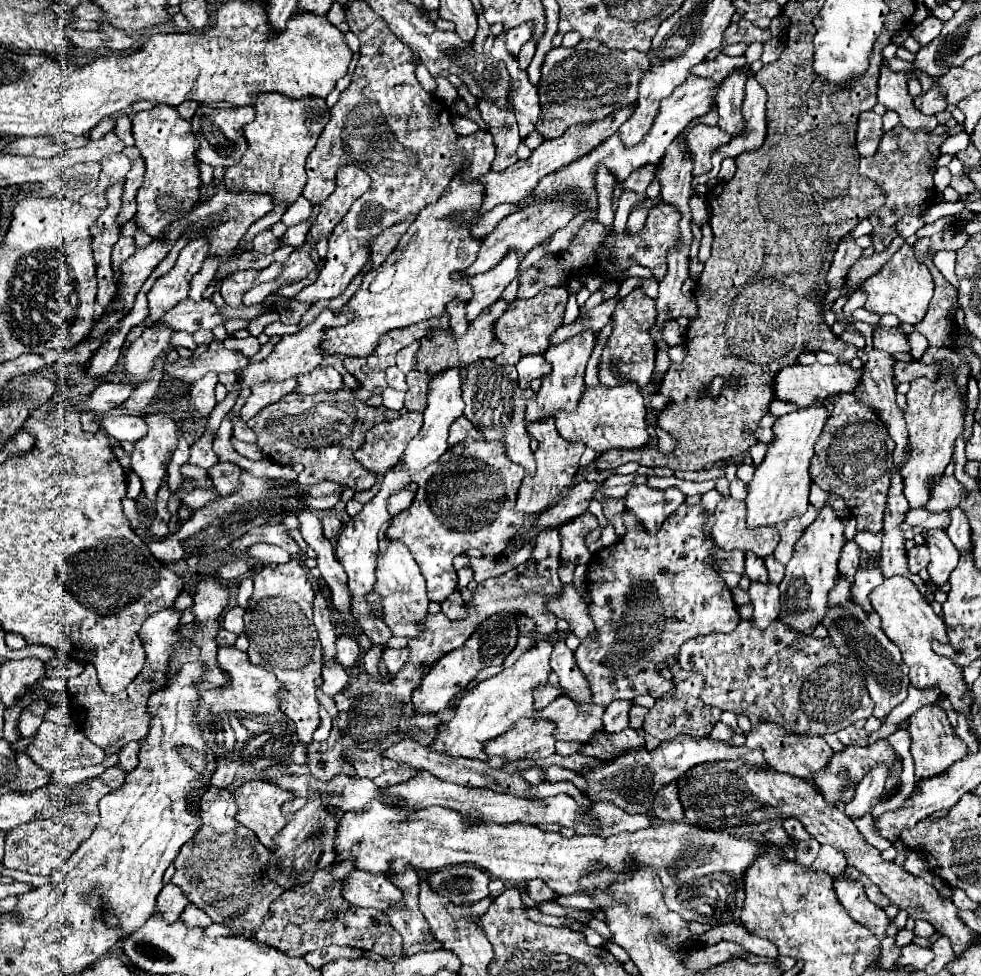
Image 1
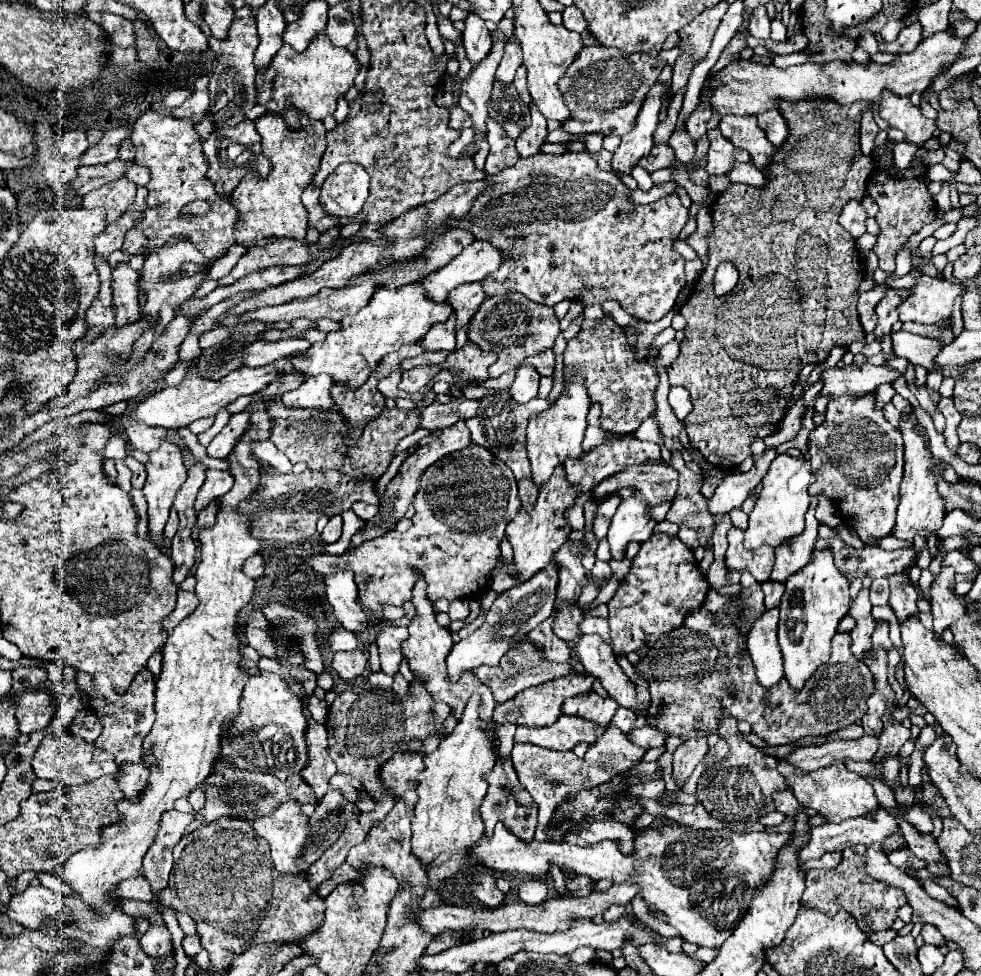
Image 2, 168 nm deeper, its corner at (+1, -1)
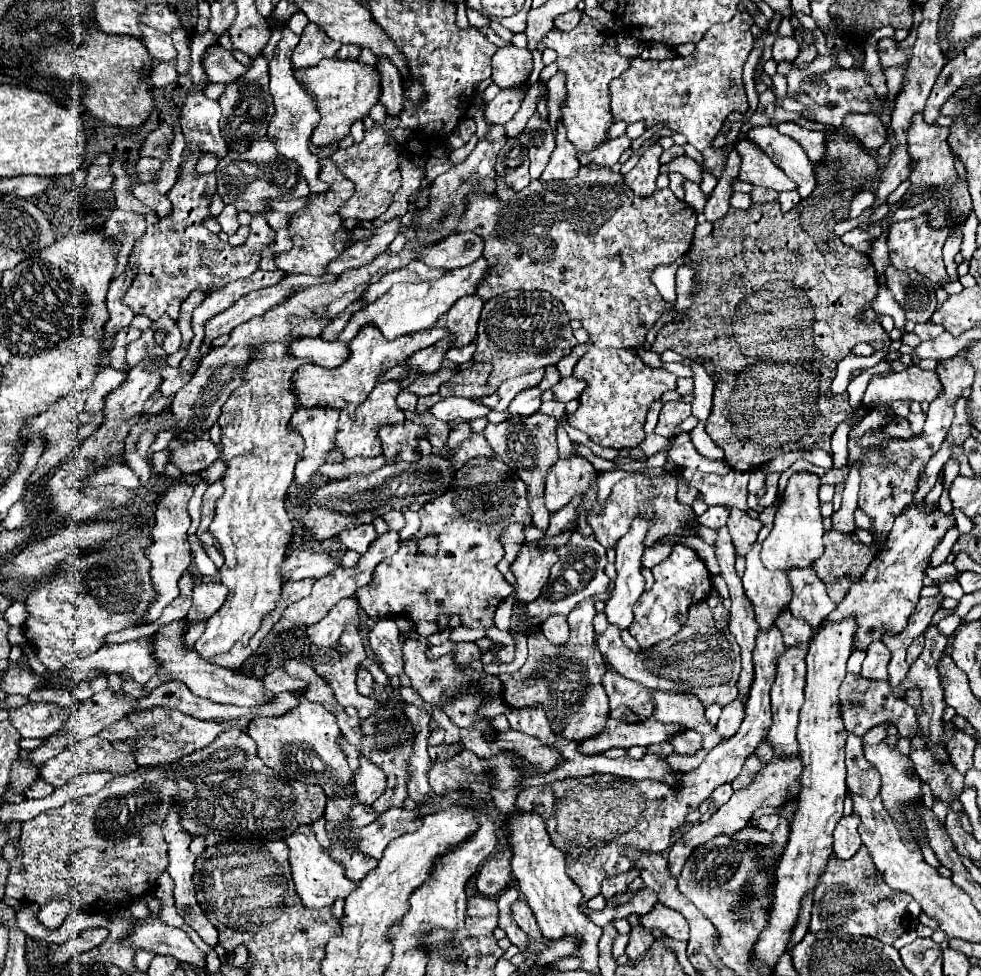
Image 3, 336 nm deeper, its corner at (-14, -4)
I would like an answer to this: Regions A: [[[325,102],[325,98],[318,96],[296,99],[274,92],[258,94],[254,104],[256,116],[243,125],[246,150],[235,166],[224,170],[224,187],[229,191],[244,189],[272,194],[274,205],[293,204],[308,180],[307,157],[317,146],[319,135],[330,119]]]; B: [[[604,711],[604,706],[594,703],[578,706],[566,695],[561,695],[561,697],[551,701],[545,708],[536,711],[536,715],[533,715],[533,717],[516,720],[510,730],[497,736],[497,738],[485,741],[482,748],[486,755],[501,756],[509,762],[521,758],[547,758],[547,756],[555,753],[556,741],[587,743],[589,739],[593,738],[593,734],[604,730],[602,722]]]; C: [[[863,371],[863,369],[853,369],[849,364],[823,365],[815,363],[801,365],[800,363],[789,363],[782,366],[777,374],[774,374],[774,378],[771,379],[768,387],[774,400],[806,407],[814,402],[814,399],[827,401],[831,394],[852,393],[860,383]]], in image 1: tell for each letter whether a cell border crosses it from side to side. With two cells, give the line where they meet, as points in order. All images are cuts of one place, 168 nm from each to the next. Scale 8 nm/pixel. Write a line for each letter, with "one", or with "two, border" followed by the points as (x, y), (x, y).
A: one
B: two, border (536, 716), (548, 720), (553, 725), (552, 736), (556, 740)
C: one

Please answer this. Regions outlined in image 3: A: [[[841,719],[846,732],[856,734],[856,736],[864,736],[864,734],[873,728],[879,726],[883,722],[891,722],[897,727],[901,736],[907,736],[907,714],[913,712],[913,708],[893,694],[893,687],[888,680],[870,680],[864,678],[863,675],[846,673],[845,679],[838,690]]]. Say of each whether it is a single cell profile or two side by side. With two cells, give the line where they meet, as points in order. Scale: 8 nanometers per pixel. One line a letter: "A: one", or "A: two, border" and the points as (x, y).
A: one

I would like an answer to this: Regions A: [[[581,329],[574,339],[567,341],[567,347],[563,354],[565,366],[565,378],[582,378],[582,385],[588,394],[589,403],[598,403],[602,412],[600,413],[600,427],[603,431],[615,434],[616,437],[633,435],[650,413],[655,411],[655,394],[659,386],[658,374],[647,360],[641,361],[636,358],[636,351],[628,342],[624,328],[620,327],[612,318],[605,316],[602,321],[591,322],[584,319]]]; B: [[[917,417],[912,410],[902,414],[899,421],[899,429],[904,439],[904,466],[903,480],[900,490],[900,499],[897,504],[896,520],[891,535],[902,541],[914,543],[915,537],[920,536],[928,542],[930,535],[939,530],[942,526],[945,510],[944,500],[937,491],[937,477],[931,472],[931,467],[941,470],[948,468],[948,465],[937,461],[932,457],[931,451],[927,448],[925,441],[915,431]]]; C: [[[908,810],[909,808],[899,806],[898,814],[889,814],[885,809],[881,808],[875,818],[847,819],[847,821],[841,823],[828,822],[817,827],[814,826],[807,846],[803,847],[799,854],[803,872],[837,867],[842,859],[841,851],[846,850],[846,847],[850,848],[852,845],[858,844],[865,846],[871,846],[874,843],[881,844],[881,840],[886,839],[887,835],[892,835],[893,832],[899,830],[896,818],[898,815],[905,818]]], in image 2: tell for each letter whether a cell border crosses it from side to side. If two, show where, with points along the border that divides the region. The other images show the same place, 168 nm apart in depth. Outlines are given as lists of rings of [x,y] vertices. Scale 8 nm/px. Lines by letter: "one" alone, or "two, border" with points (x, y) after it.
A: one
B: one
C: two, border (840, 851), (828, 850), (820, 856), (802, 863)

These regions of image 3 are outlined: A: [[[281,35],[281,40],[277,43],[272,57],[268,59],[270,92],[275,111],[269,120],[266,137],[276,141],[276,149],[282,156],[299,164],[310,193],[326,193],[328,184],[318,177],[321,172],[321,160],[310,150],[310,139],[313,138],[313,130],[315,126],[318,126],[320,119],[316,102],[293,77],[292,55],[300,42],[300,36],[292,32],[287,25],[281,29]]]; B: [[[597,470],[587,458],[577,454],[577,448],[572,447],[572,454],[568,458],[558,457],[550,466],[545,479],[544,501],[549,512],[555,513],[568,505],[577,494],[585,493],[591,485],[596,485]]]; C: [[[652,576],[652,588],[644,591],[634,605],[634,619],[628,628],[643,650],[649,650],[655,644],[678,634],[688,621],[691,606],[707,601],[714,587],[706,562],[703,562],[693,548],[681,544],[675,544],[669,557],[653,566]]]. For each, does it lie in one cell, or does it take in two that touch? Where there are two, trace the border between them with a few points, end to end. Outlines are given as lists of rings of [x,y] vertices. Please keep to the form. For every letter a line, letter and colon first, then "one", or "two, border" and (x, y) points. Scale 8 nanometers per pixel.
A: one
B: one
C: one

